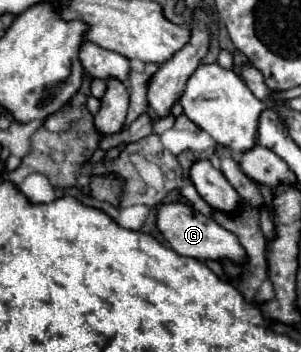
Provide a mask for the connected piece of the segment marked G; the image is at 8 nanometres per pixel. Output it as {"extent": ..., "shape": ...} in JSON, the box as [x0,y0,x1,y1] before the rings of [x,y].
{"extent":[158,204,246,264],"shape":[[[164,204],[158,210],[158,230],[180,256],[196,260],[234,260],[234,264],[246,264],[246,250],[242,244],[238,244],[238,238],[230,230],[222,228],[216,220],[196,212],[190,204]]]}

